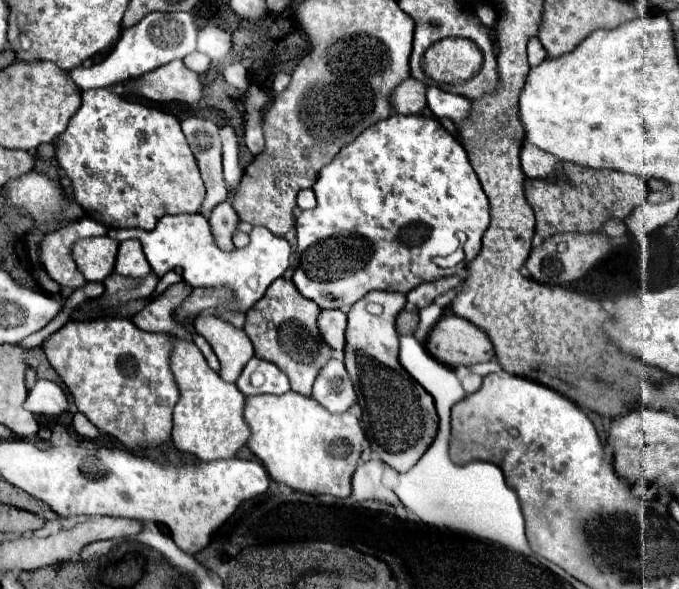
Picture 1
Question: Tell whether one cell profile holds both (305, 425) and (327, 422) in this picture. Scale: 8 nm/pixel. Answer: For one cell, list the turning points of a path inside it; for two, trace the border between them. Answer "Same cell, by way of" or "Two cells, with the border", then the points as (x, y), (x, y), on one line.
Same cell, by way of (316, 416)

